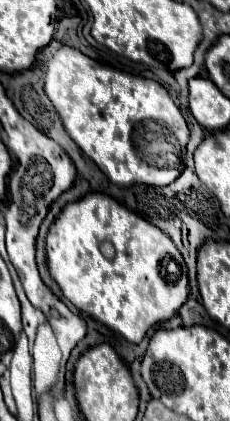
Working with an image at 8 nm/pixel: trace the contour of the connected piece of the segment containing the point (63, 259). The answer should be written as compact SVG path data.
M89 193L61 209L47 233L47 267L79 311L131 343L141 343L153 325L171 319L189 295L187 267L173 241L103 193Z

